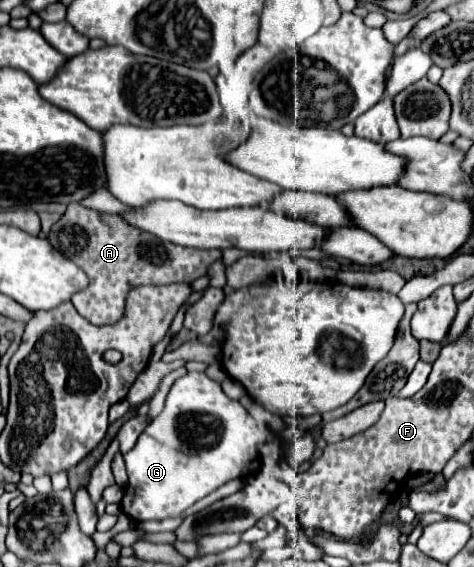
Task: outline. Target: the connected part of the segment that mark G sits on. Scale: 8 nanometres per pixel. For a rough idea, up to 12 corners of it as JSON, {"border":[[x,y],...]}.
{"border":[[205,373],[173,383],[123,455],[121,511],[179,517],[263,441]]}

